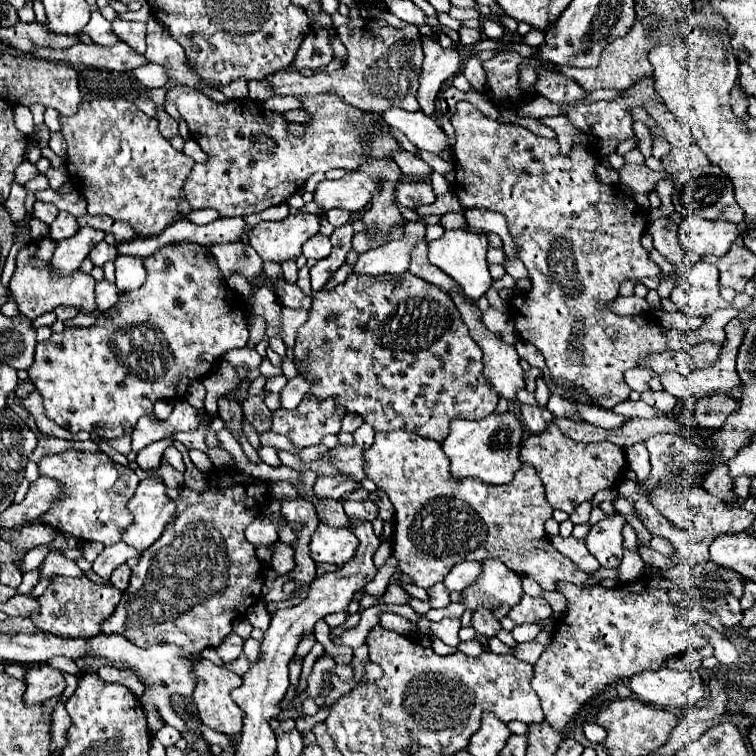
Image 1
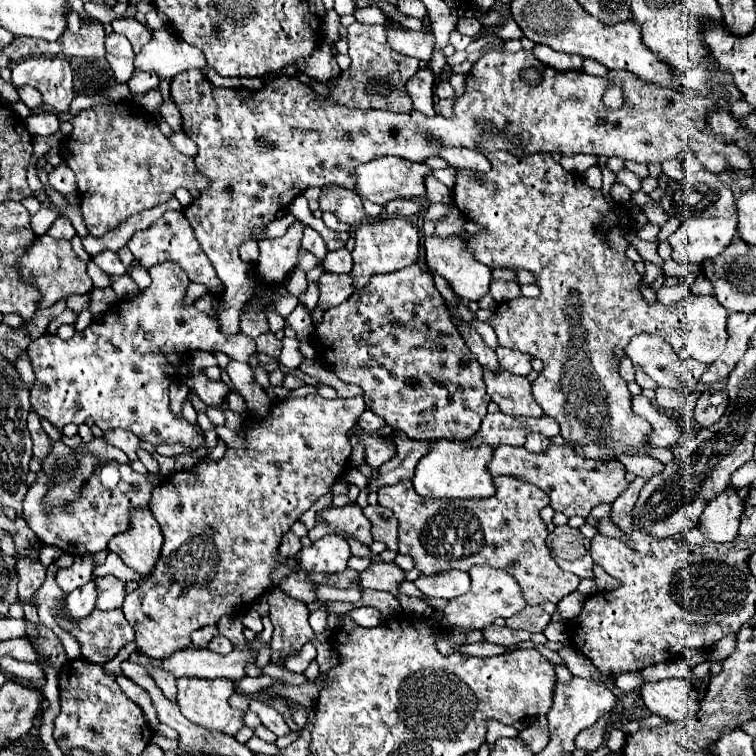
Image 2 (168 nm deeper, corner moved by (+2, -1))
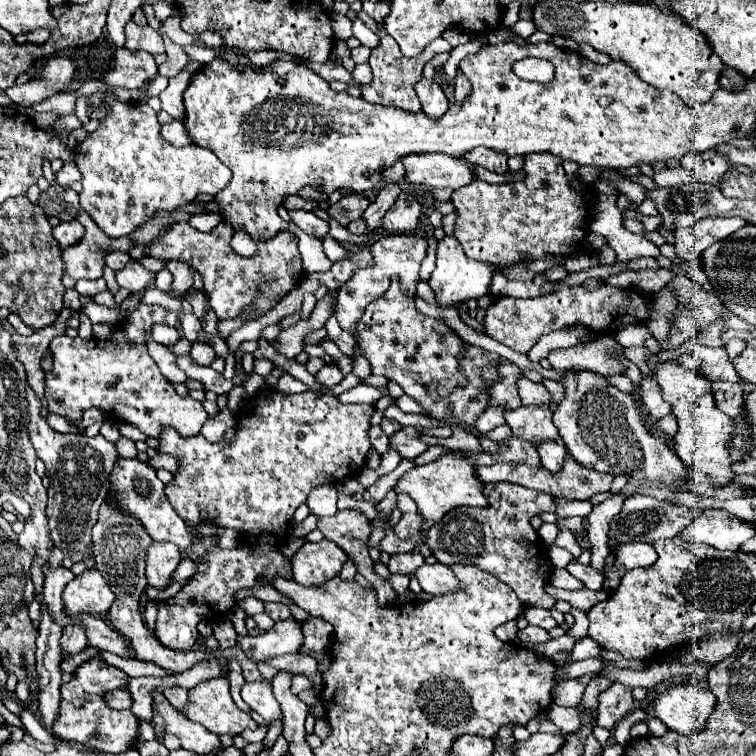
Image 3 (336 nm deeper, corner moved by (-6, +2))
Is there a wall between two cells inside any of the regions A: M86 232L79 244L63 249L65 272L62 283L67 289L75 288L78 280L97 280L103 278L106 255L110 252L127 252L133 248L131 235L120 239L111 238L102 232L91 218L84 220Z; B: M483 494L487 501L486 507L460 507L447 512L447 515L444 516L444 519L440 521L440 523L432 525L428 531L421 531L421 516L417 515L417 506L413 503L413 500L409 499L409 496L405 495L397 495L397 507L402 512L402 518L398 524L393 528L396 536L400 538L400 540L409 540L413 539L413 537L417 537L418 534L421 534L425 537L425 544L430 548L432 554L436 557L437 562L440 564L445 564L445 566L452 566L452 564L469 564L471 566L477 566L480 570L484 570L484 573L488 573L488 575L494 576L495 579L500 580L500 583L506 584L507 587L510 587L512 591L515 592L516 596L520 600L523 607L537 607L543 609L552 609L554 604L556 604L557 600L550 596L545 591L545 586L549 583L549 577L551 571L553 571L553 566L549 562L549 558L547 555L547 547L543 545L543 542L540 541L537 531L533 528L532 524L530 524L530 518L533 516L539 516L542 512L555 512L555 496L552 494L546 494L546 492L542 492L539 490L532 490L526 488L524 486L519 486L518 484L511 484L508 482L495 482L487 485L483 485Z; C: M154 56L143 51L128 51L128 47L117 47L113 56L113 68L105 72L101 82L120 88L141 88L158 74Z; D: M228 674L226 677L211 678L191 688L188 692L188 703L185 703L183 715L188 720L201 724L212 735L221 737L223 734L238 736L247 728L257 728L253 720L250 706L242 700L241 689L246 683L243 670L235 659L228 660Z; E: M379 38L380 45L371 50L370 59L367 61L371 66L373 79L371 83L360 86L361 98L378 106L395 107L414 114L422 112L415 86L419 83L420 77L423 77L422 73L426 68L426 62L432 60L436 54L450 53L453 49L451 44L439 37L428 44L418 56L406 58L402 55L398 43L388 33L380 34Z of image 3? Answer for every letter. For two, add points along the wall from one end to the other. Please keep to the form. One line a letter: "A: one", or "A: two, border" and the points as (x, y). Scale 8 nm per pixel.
A: one
B: one
C: one
D: two, border (226, 676), (229, 684), (229, 695), (248, 714)
E: one

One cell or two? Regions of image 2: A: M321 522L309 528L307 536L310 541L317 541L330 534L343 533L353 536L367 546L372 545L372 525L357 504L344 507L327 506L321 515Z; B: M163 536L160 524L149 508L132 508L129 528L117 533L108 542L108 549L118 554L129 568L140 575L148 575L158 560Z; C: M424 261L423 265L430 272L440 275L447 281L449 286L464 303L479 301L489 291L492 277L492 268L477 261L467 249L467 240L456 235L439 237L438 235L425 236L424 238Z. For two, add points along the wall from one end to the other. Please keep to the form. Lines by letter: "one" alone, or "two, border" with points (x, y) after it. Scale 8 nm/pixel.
A: one
B: one
C: one

